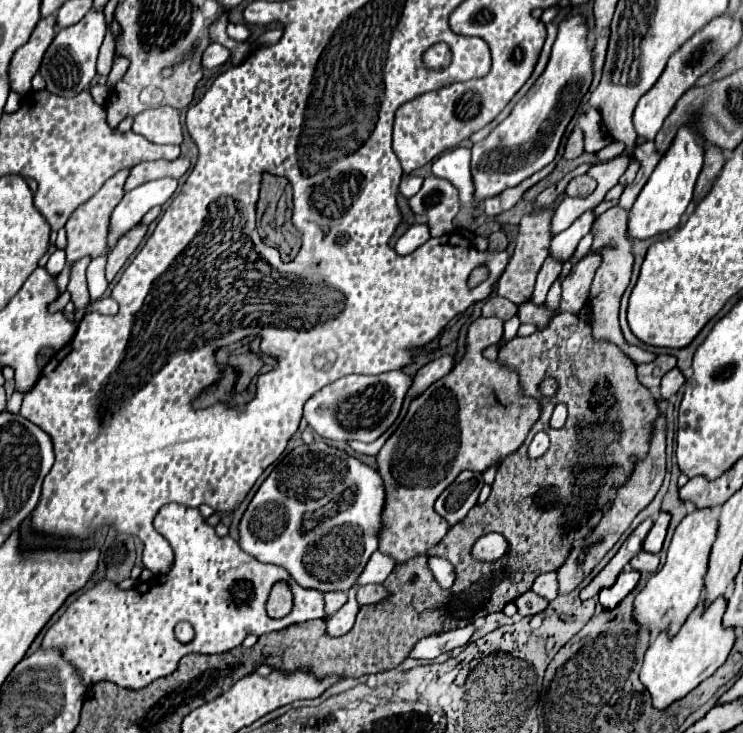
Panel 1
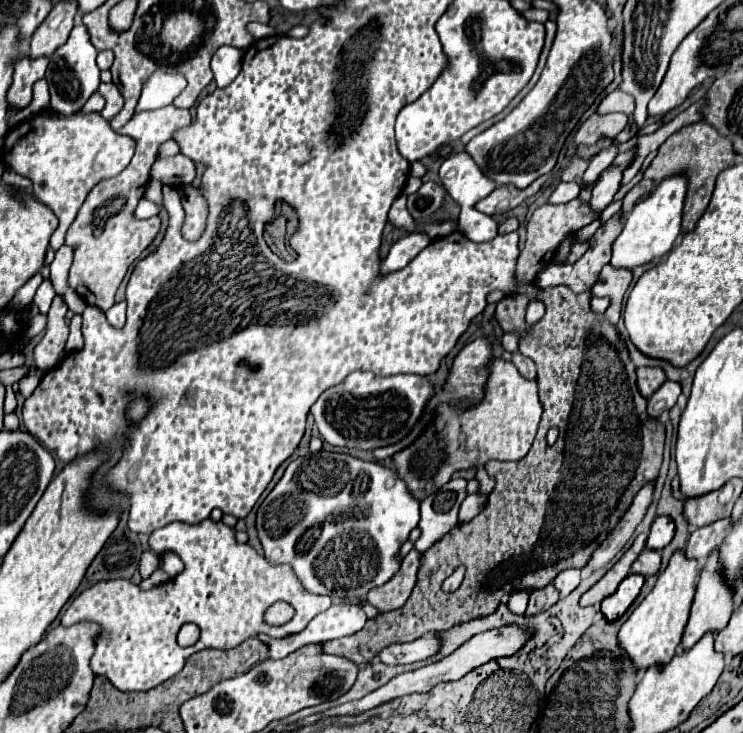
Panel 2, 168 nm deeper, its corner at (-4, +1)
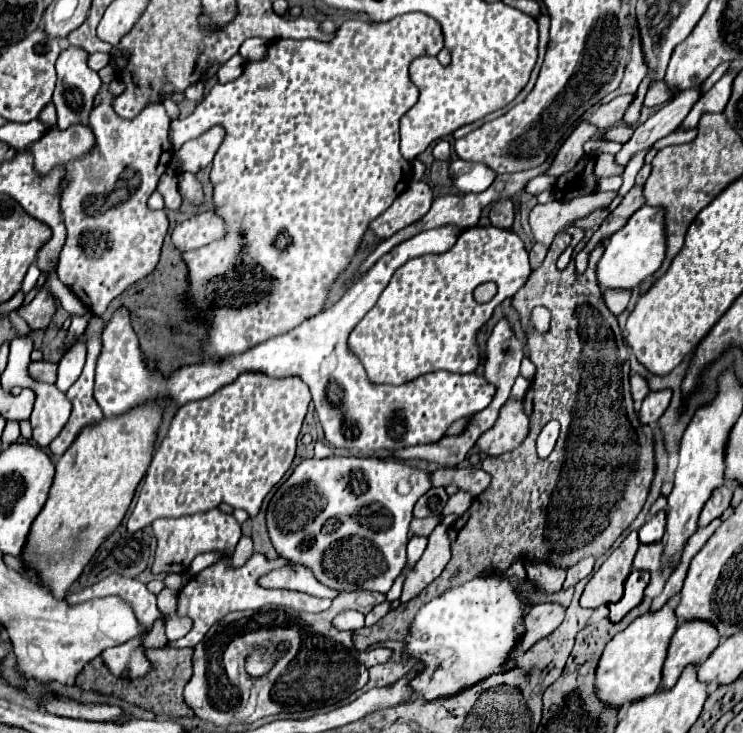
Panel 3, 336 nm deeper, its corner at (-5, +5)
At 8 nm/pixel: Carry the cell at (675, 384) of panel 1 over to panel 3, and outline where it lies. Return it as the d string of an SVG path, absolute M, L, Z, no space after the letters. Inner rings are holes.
M661 390L661 392L649 392L647 398L643 400L639 408L639 418L641 424L653 424L659 420L659 416L667 410L671 400L671 390Z

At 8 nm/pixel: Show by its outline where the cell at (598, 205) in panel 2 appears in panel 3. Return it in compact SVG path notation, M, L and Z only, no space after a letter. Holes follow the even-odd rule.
M701 86L679 92L669 104L665 104L657 114L653 114L645 124L635 128L635 134L627 144L623 144L621 152L615 156L617 164L627 164L629 158L639 152L651 148L659 138L677 130L677 126L685 120L685 114L693 108L693 104L701 98Z

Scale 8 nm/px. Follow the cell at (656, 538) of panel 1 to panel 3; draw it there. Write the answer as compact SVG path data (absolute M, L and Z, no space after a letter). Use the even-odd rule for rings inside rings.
M665 512L655 514L649 522L645 522L639 530L639 542L641 544L653 544L661 540L665 534Z

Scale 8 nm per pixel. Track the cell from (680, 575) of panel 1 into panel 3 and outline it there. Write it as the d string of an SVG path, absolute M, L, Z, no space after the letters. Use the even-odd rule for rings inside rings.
M673 602L665 604L659 612L647 612L619 632L603 650L595 670L595 694L609 708L623 708L637 698L645 698L659 690L661 668L669 648L669 640L677 630L677 616Z

